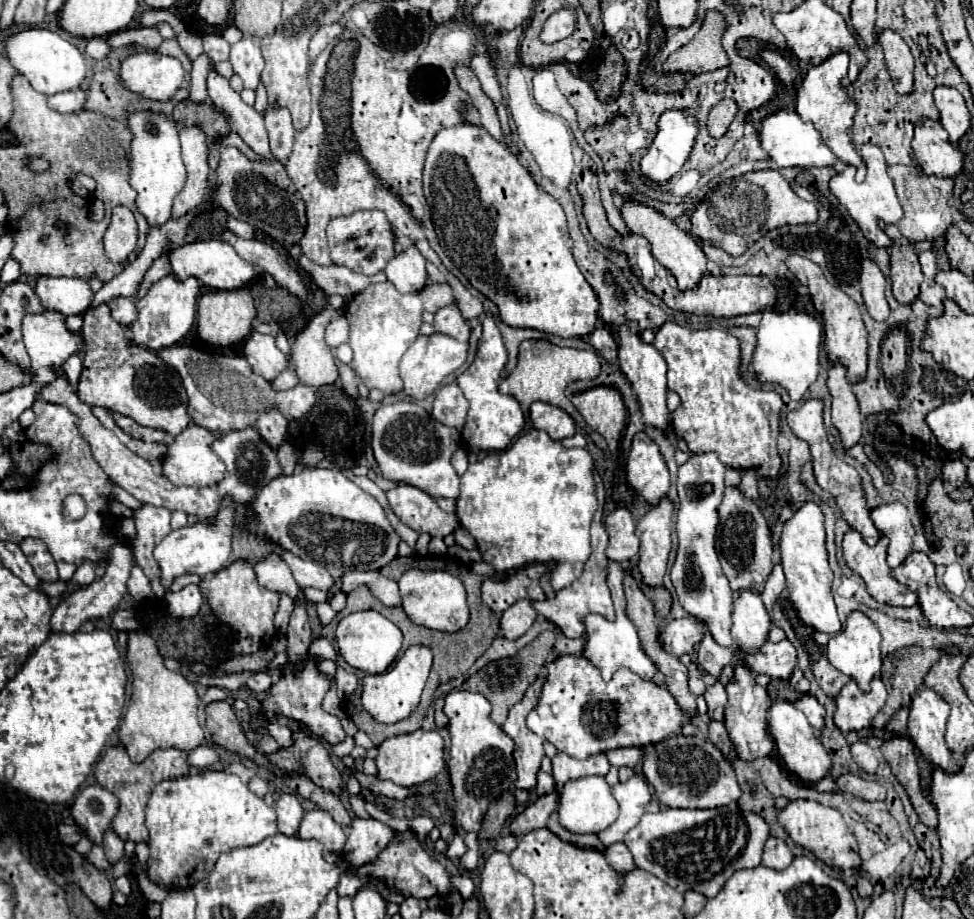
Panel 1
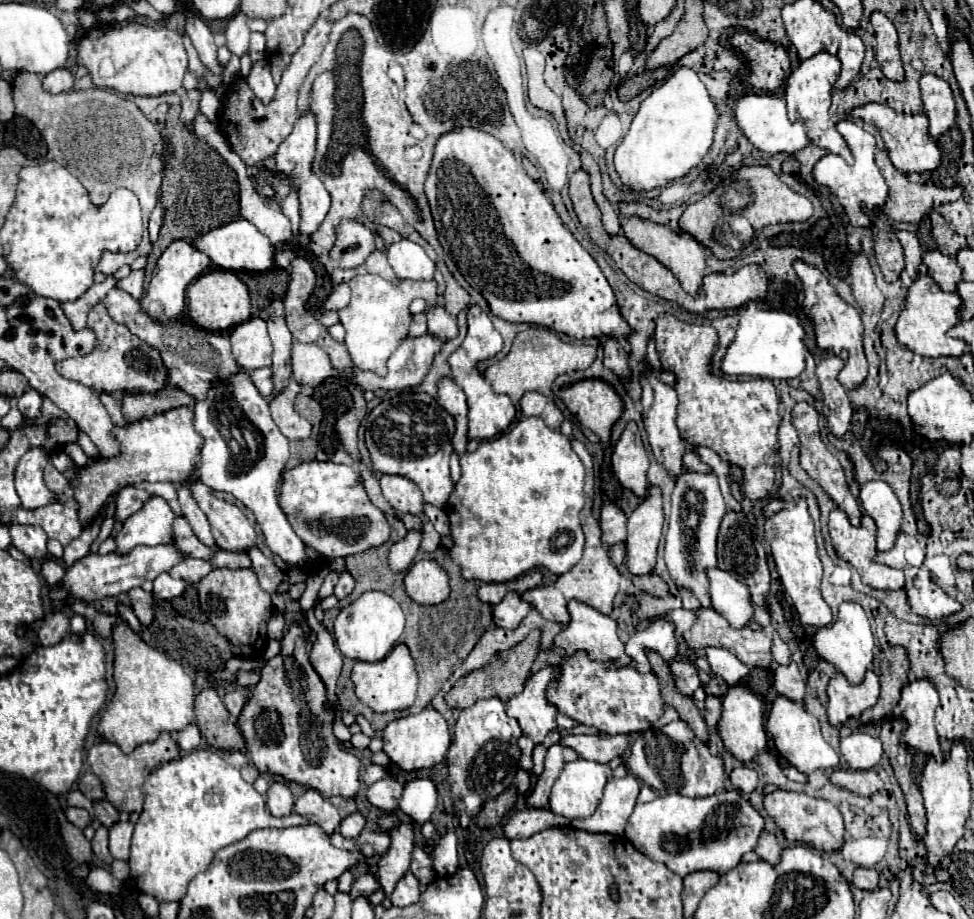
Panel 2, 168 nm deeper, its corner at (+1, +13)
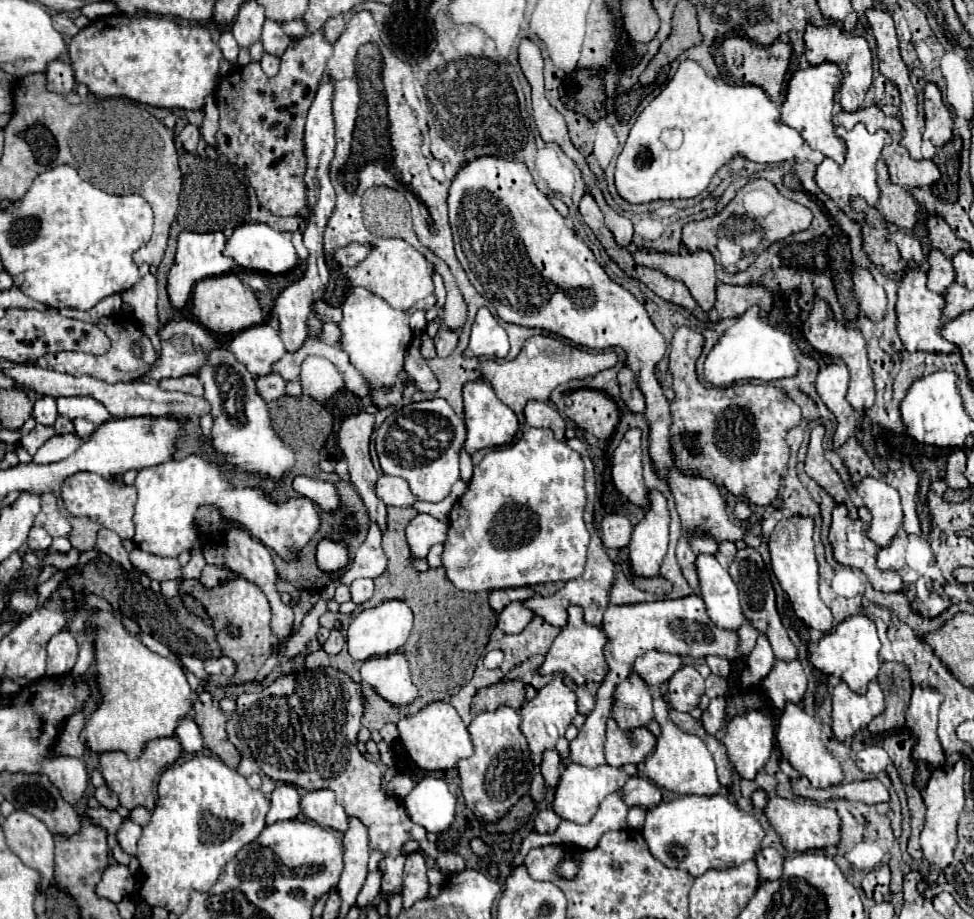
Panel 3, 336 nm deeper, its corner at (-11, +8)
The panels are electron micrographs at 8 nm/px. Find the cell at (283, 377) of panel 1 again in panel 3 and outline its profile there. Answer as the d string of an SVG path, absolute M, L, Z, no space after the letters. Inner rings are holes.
M275 373L257 377L255 385L257 385L257 393L259 393L265 401L275 401L275 399L279 399L281 395L285 395L285 381L283 381L279 375L275 375Z

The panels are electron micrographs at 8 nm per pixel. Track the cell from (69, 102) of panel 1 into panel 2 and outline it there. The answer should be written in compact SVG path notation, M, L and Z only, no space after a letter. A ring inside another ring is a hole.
M59 68L59 70L43 76L43 88L51 94L69 92L69 90L73 90L73 84L75 84L75 76L65 68Z

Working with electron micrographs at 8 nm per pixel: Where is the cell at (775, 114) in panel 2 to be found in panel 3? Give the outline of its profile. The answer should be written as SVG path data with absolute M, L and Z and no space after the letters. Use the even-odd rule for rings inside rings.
M681 61L679 63L679 67L677 67L677 71L675 71L675 75L673 75L673 79L665 85L665 89L641 111L641 115L637 117L637 121L635 121L635 125L631 127L631 131L629 131L629 137L627 137L627 141L625 141L625 147L623 147L623 151L621 151L621 155L619 155L619 159L617 159L617 169L615 169L615 187L617 187L617 193L619 193L619 197L623 199L623 201L627 201L627 203L649 203L649 201L657 201L657 199L693 199L693 197L697 197L699 193L703 193L707 187L709 187L709 181L711 181L711 177L729 161L729 159L733 159L733 157L737 157L737 155L741 155L741 157L745 157L745 159L749 159L749 161L753 161L753 163L781 163L781 161L787 161L787 159L793 159L795 157L795 151L803 145L803 139L801 139L801 135L795 131L795 129L791 129L791 127L787 127L787 125L783 125L781 121L779 121L779 107L765 95L765 91L761 89L761 87L755 87L755 85L735 85L735 83L727 83L727 81L723 81L723 79L713 79L713 77L709 77L695 61Z

